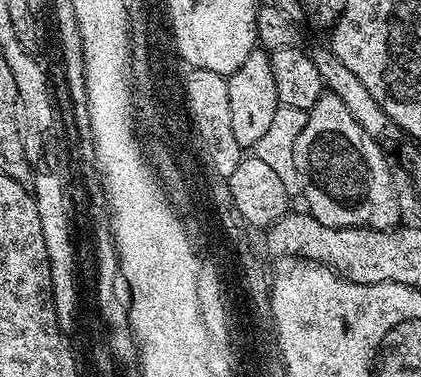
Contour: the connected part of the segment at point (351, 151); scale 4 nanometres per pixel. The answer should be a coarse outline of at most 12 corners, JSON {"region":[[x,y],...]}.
{"region":[[339,96],[294,143],[296,182],[322,228],[402,222],[381,147]]}

